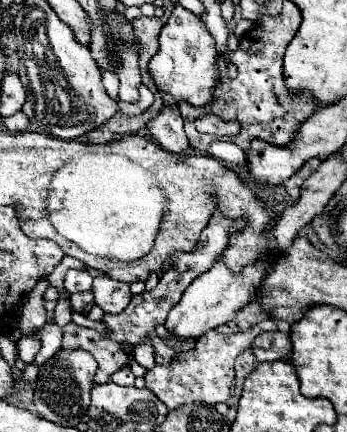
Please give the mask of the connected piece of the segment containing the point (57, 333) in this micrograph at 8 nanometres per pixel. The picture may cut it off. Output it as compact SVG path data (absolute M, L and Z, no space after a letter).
M53 322L53 324L45 324L45 326L41 326L39 330L33 330L31 336L41 342L39 352L35 354L35 358L33 358L33 362L31 362L33 366L41 366L43 360L51 358L51 356L61 348L61 336L63 336L63 334L61 334L61 328L59 328L55 322Z

